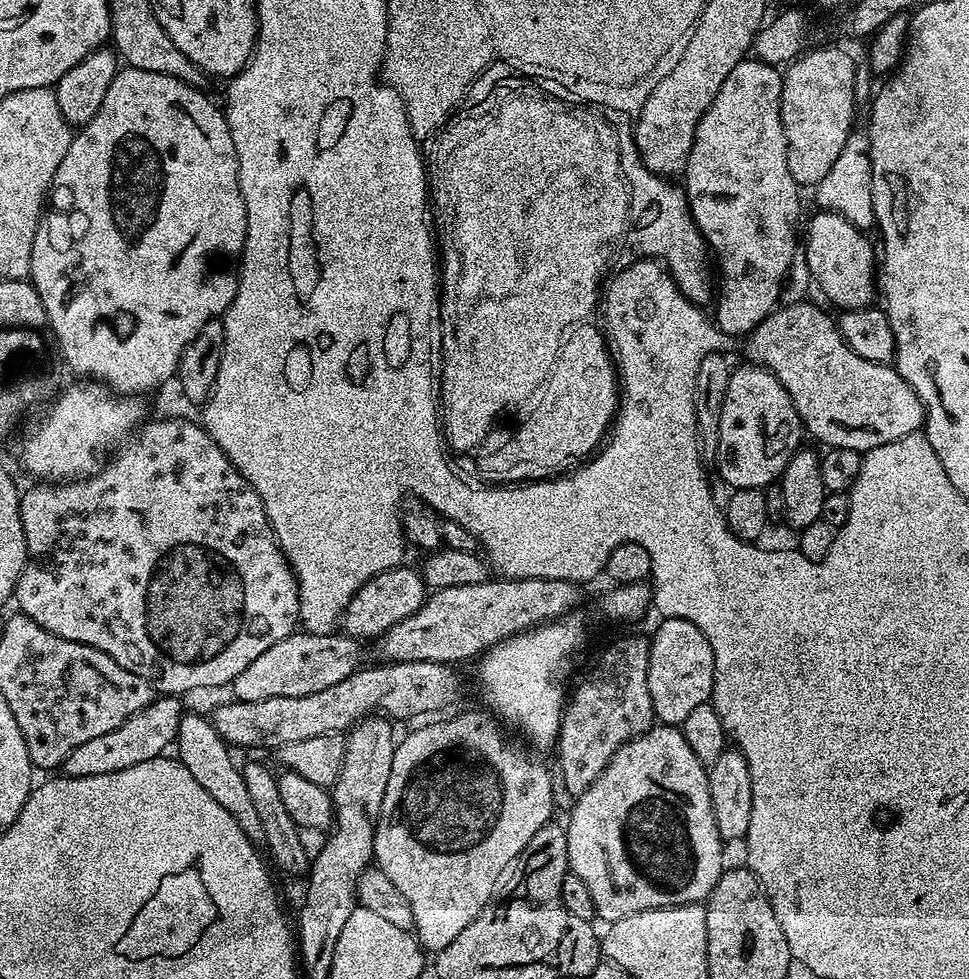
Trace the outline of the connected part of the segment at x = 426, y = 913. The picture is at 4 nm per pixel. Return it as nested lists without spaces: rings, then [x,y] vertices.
[[[479,711],[480,712],[464,712],[461,716],[450,717],[449,720],[440,720],[444,718],[436,718],[431,722],[421,723],[424,724],[421,728],[414,729],[405,740],[401,739],[399,743],[397,743],[396,749],[394,750],[394,766],[390,766],[390,782],[386,782],[386,798],[382,798],[382,810],[380,811],[378,822],[376,823],[376,837],[374,838],[374,850],[372,851],[375,867],[380,868],[382,874],[386,874],[386,878],[390,878],[390,882],[394,882],[394,886],[398,886],[398,890],[402,890],[402,894],[406,897],[406,902],[410,902],[410,910],[414,910],[414,922],[416,923],[414,935],[416,939],[420,941],[421,945],[432,954],[442,951],[446,946],[450,946],[450,942],[454,942],[454,938],[458,938],[458,934],[462,934],[462,930],[466,930],[466,926],[470,926],[470,922],[474,922],[474,918],[478,918],[478,914],[481,910],[488,905],[488,899],[490,899],[492,893],[495,892],[496,885],[500,883],[500,875],[514,863],[520,851],[526,846],[526,842],[530,842],[530,838],[534,838],[534,834],[538,834],[540,827],[553,819],[551,774],[548,773],[534,757],[527,756],[522,749],[515,748],[506,737],[500,736],[499,730],[496,729],[497,721],[493,719],[487,711]]]

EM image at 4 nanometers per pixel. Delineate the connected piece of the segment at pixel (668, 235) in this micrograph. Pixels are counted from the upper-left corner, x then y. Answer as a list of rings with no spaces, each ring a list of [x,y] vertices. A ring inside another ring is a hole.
[[[631,127],[619,129],[620,165],[624,178],[628,182],[630,194],[652,194],[654,206],[650,208],[650,220],[644,224],[634,224],[634,230],[629,231],[626,243],[633,248],[640,258],[655,258],[663,263],[671,272],[678,290],[689,300],[701,306],[708,306],[714,300],[714,264],[710,259],[708,243],[694,222],[692,211],[688,205],[688,196],[679,183],[671,179],[655,176],[642,162],[636,149],[636,137]],[[642,188],[642,192],[638,192]],[[648,188],[648,190],[646,190]]]

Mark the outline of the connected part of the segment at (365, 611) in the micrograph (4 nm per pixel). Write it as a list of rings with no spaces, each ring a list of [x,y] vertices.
[[[401,566],[383,571],[382,574],[367,580],[362,587],[352,596],[347,610],[342,617],[342,628],[345,635],[353,639],[375,640],[390,626],[397,625],[415,610],[421,608],[428,597],[428,588],[421,573]]]

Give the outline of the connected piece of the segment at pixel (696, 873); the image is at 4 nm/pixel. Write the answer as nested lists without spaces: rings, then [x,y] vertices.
[[[653,726],[641,736],[636,736],[630,742],[626,742],[610,758],[606,770],[591,786],[580,796],[575,797],[572,808],[572,817],[566,820],[568,834],[568,866],[571,875],[582,878],[590,890],[590,898],[596,907],[596,916],[605,922],[613,922],[626,918],[638,911],[647,908],[668,908],[680,904],[700,904],[707,901],[708,896],[714,890],[718,878],[724,872],[725,841],[720,839],[720,831],[714,822],[714,806],[710,806],[710,786],[708,785],[708,769],[698,758],[694,758],[694,750],[690,750],[690,742],[686,742],[683,731],[676,726]]]

